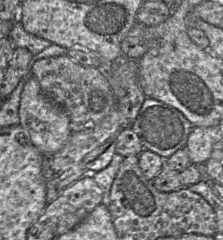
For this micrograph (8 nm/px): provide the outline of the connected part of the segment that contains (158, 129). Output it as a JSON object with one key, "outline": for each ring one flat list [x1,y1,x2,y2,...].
{"outline":[[146,97,131,129,139,136,145,150,150,150,167,159,177,150,186,147,194,125,176,108]]}

